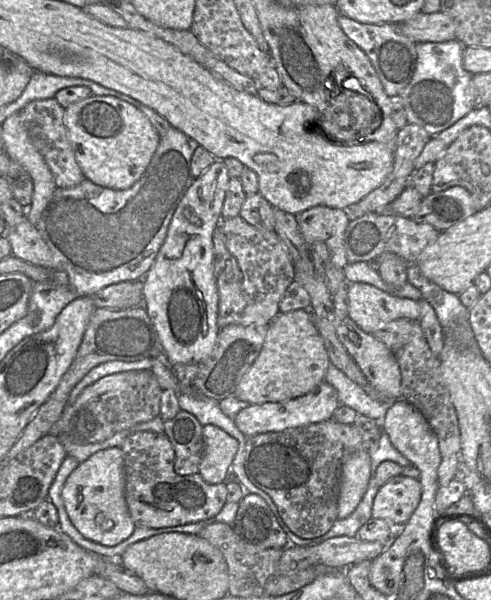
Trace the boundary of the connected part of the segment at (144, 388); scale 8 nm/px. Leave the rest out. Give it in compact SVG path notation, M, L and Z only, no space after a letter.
M129 370L109 374L84 388L73 404L66 405L50 434L58 439L67 436L77 444L104 441L119 431L159 416L162 391L151 370Z

